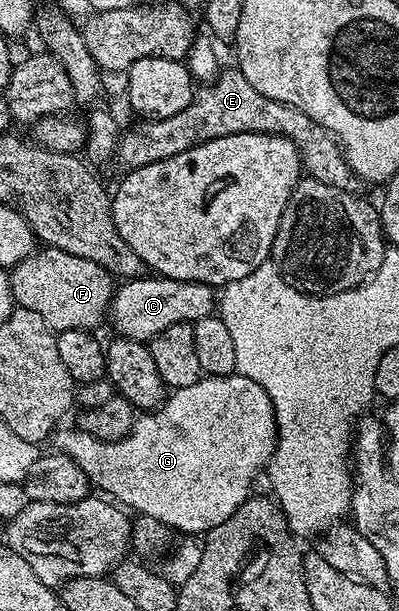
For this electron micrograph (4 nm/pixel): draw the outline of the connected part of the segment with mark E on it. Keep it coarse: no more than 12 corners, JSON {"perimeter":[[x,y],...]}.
{"perimeter":[[221,69],[182,112],[121,133],[128,170],[231,134],[282,134],[307,177],[358,179],[335,135]]}

